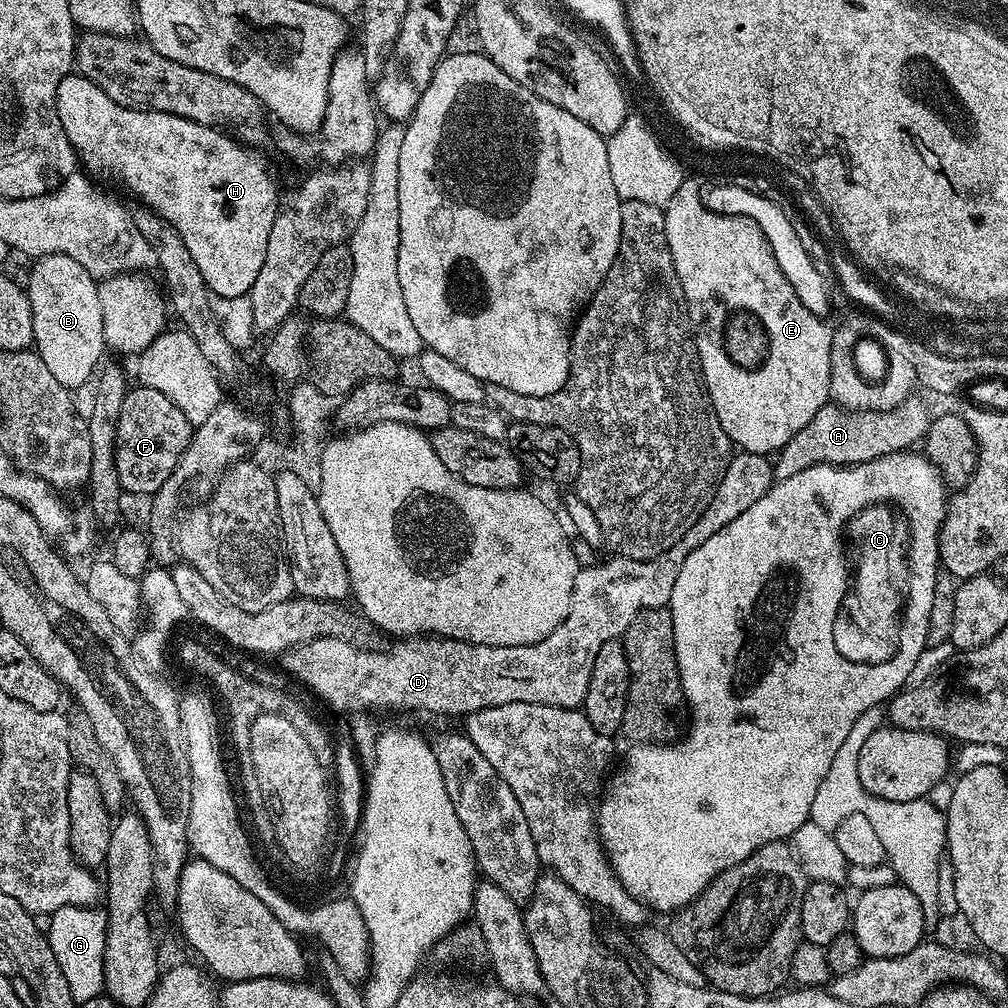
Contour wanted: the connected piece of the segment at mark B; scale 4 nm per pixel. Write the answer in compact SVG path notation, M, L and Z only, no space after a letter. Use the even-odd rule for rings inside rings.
M66 254L38 256L31 264L26 291L32 311L34 351L64 388L77 390L88 379L88 383L93 379L101 363L100 355L106 352L97 277L82 270L82 266Z

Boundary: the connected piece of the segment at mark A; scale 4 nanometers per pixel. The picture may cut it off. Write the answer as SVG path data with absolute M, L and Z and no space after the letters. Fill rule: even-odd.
M915 398L882 412L853 411L835 402L823 404L818 414L814 414L814 418L810 418L810 422L806 422L806 426L802 426L802 430L798 430L798 434L794 434L794 438L775 453L775 479L794 478L794 474L813 468L815 464L851 466L865 464L878 456L899 454L923 441L929 423L927 406Z

